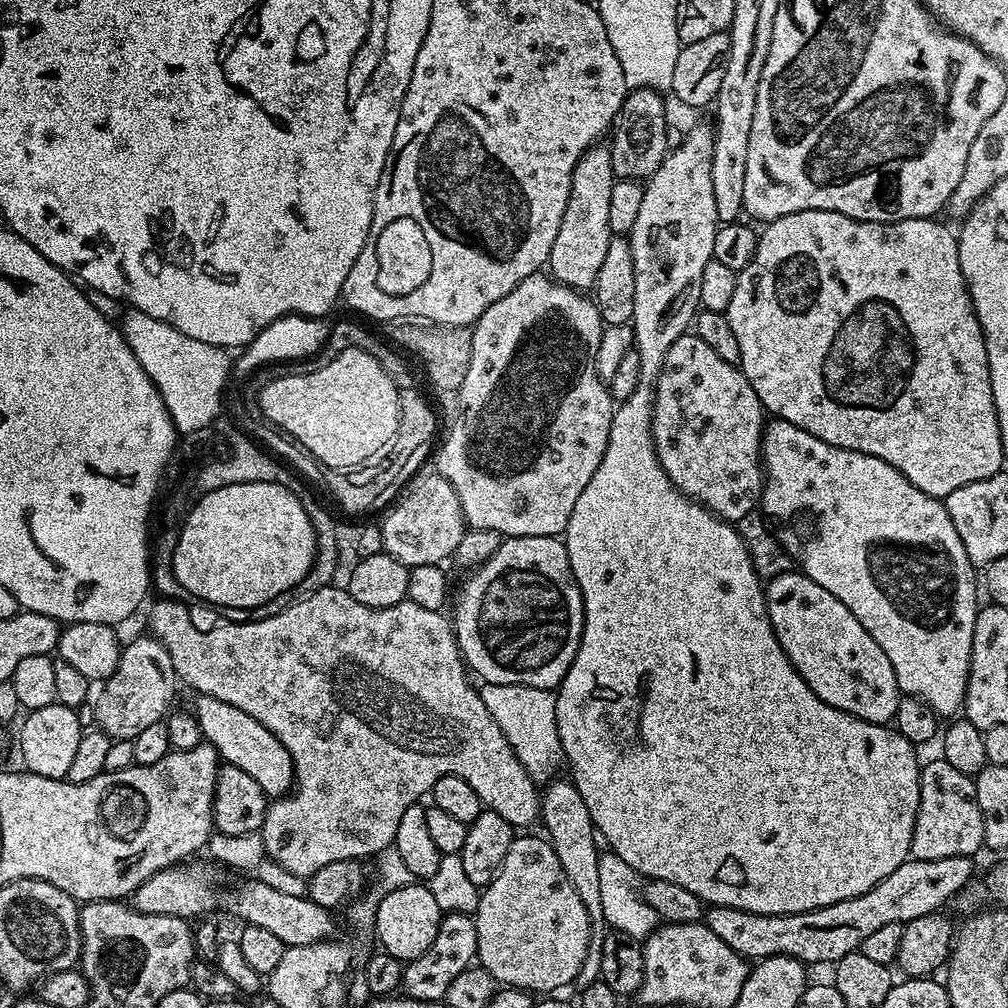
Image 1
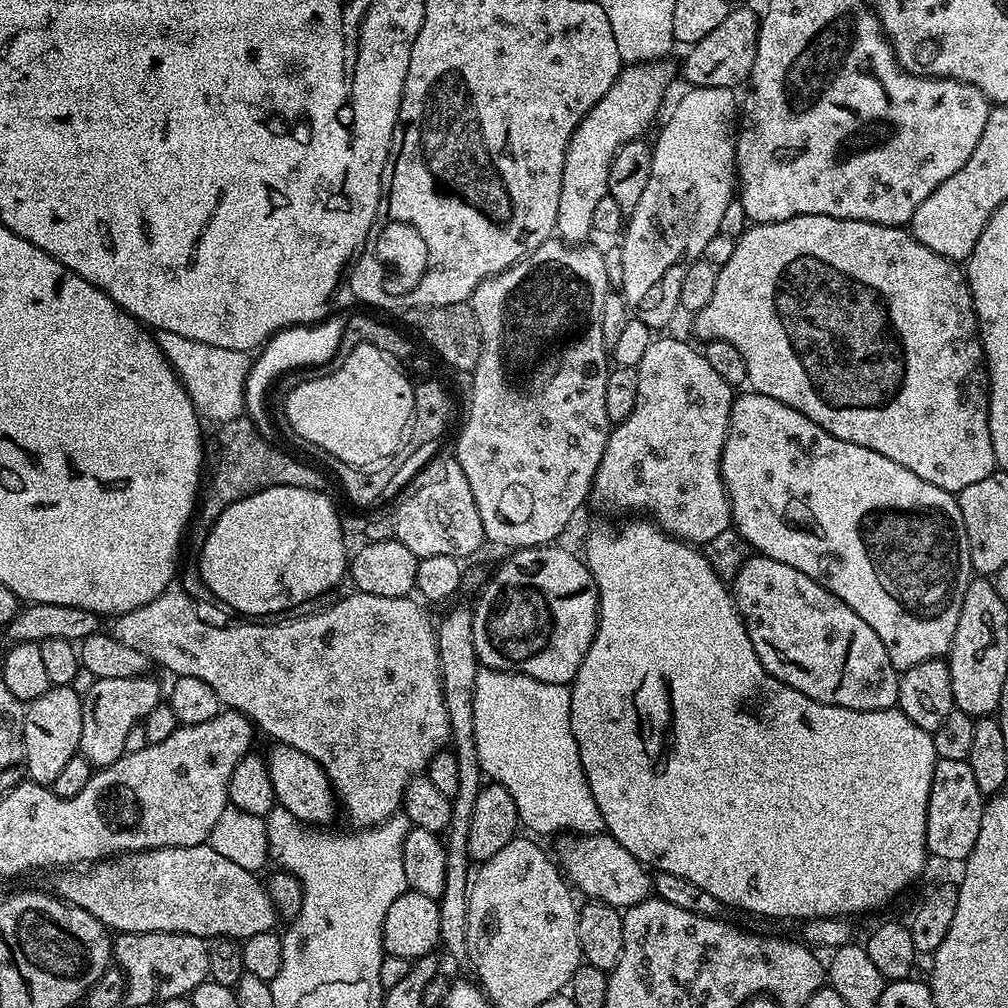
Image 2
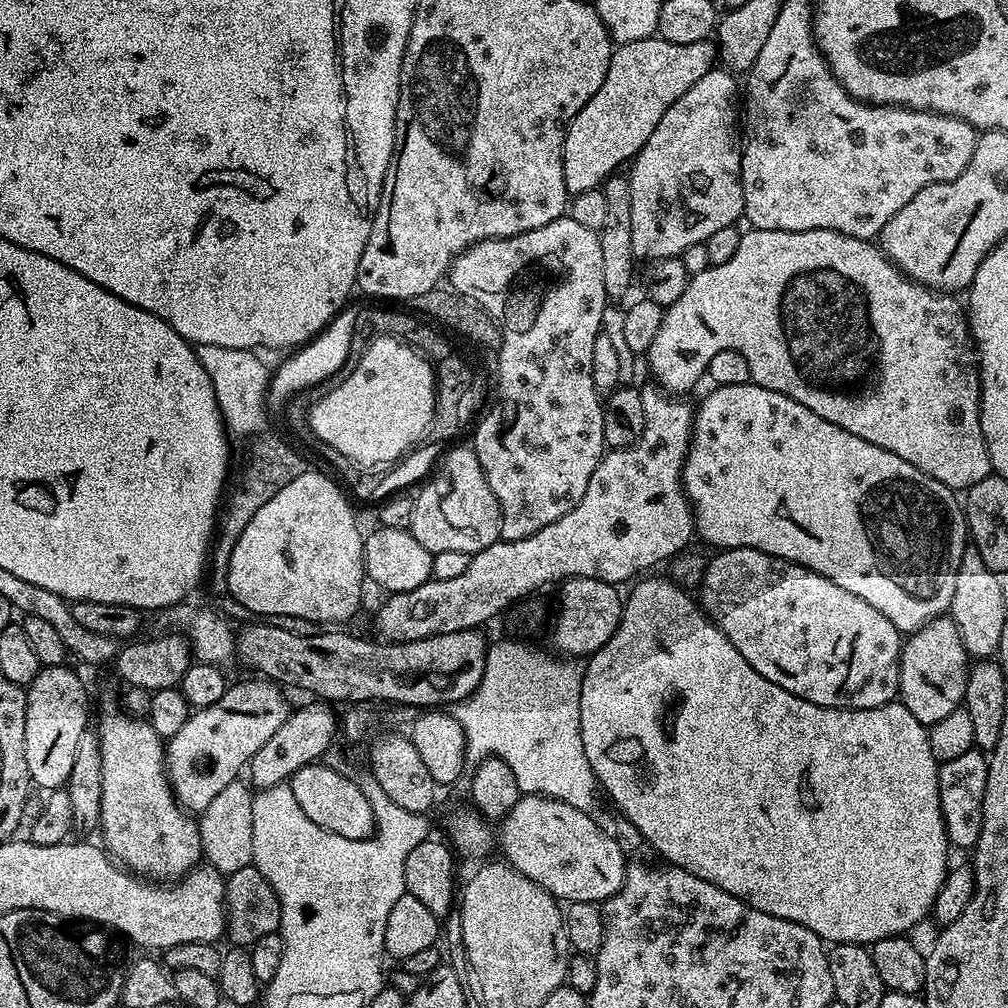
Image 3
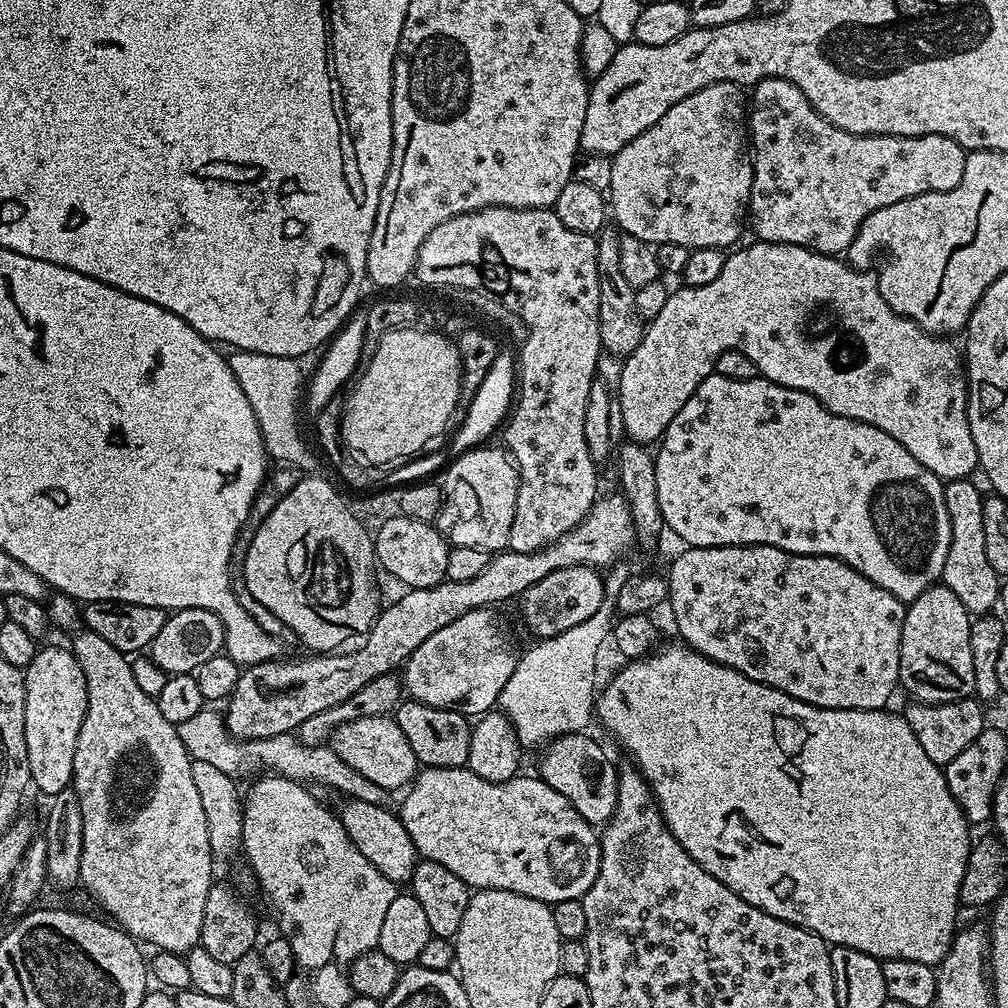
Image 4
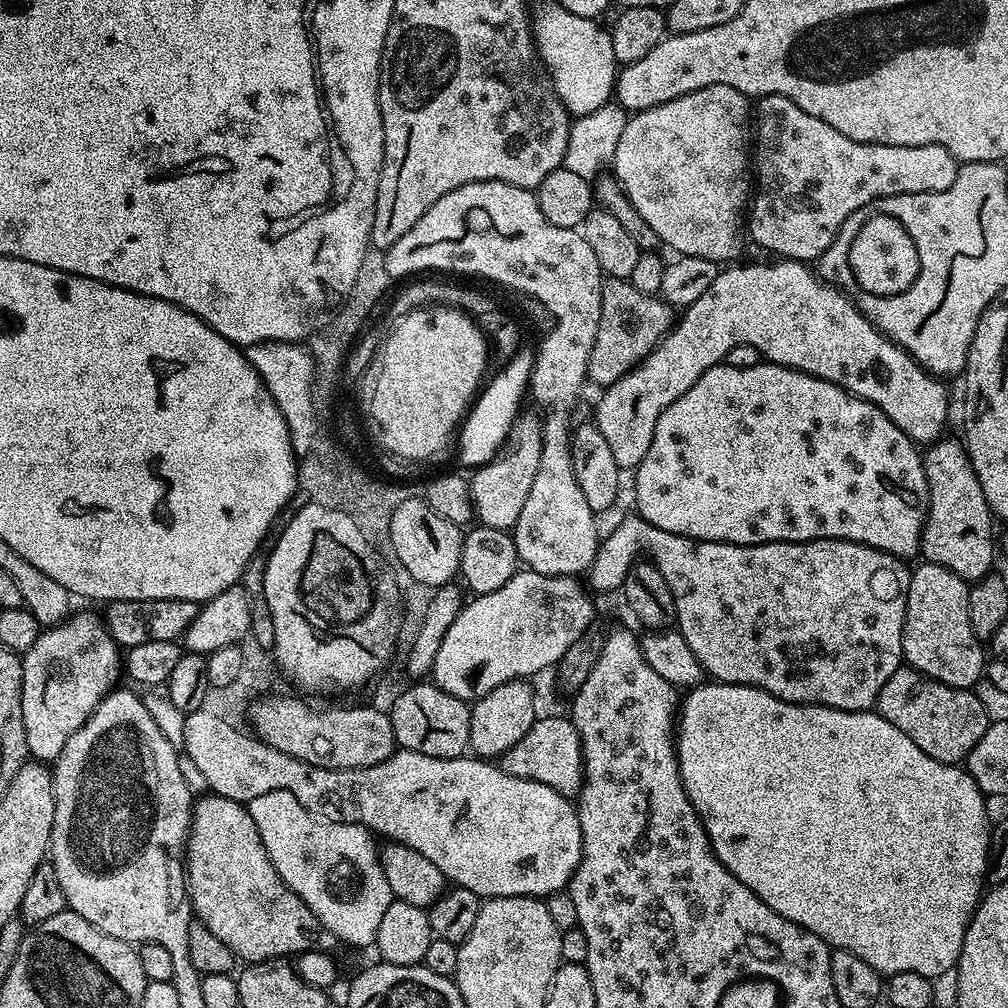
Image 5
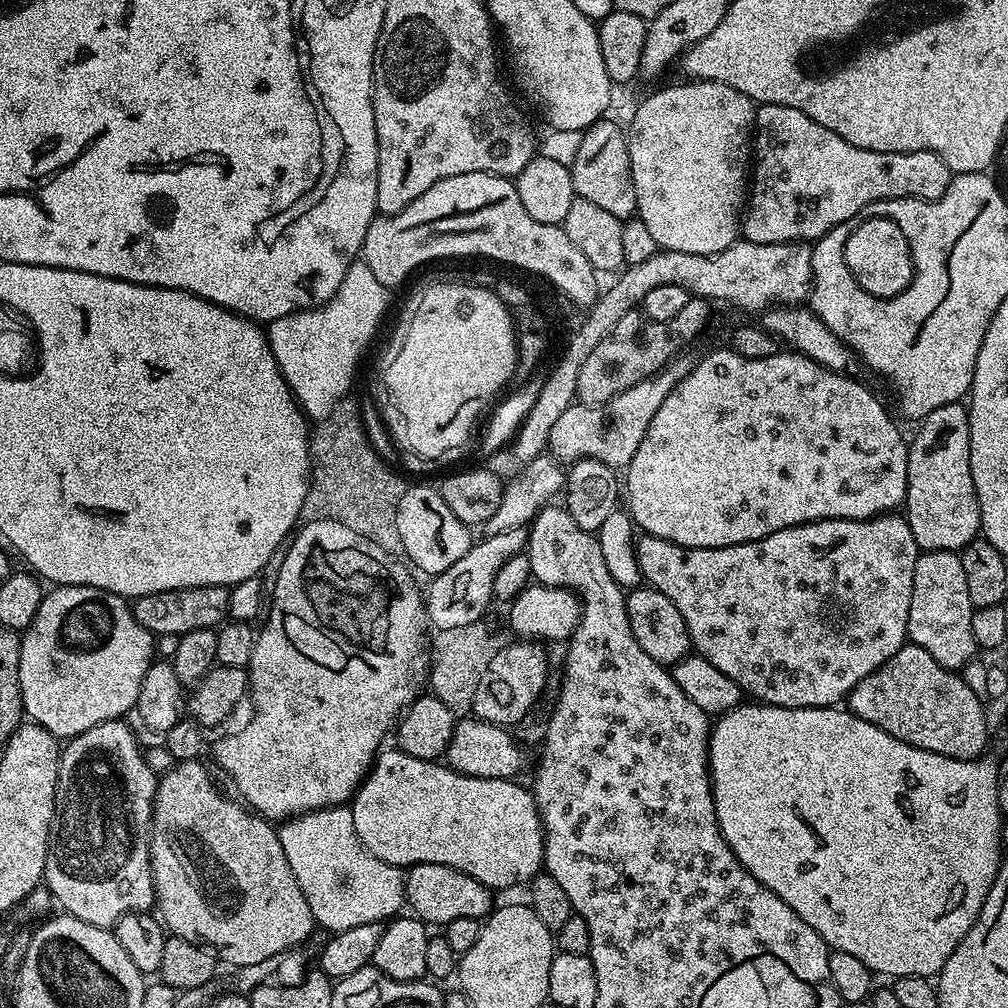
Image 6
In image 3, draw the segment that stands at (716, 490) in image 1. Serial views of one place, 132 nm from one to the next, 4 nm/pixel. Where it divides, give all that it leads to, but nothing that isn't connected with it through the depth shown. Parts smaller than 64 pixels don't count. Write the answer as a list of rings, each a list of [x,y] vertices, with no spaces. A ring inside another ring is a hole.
[[[646,386],[640,388],[642,394],[642,410],[646,414],[646,426],[642,430],[642,438],[638,438],[628,448],[617,448],[609,451],[600,459],[598,466],[594,470],[594,474],[590,474],[590,482],[586,485],[586,494],[582,494],[582,502],[578,502],[578,506],[574,506],[574,510],[570,510],[570,514],[562,514],[562,518],[558,518],[558,522],[550,522],[550,526],[542,526],[542,530],[538,530],[538,534],[534,534],[530,538],[522,538],[521,540],[502,540],[486,546],[486,550],[475,553],[472,556],[470,566],[465,570],[459,578],[446,578],[445,580],[427,580],[422,586],[418,586],[409,592],[393,592],[387,597],[388,601],[381,606],[376,612],[376,628],[381,632],[385,641],[394,644],[405,644],[411,640],[421,640],[427,636],[441,636],[442,634],[450,634],[451,632],[461,632],[462,630],[476,630],[487,620],[492,620],[507,604],[515,602],[519,596],[528,596],[531,592],[536,592],[539,588],[544,588],[547,584],[553,586],[559,585],[565,580],[573,580],[574,578],[598,578],[607,584],[623,585],[623,580],[631,578],[635,572],[644,572],[647,568],[652,568],[655,564],[671,561],[672,557],[678,555],[683,548],[689,547],[693,543],[694,533],[696,532],[696,522],[692,515],[692,505],[688,502],[688,496],[684,493],[684,459],[688,457],[688,448],[692,445],[692,422],[694,419],[693,405],[688,405],[684,398],[673,398],[669,393],[661,390],[659,387]]]

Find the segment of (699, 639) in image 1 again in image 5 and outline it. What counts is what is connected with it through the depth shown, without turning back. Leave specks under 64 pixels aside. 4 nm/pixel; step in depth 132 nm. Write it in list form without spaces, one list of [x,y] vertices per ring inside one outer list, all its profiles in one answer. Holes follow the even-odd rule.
[[[715,84],[714,86],[706,86],[702,90],[694,90],[690,94],[686,94],[685,96],[679,96],[678,98],[674,98],[670,102],[666,102],[665,104],[659,104],[658,106],[654,106],[653,108],[648,108],[645,112],[638,112],[627,117],[625,122],[625,129],[622,132],[622,138],[618,141],[617,149],[614,150],[613,158],[610,163],[611,171],[614,173],[616,177],[616,181],[622,186],[622,190],[625,194],[630,198],[630,202],[634,206],[634,210],[638,210],[638,214],[642,214],[642,218],[646,218],[646,223],[651,226],[654,230],[654,234],[658,234],[658,238],[660,239],[661,245],[667,246],[669,244],[670,247],[676,251],[676,254],[680,256],[697,256],[698,258],[706,258],[707,260],[714,260],[717,262],[723,262],[723,260],[728,260],[724,262],[732,262],[732,260],[736,256],[736,239],[740,236],[740,228],[742,232],[742,225],[746,220],[746,209],[750,204],[750,193],[754,188],[754,176],[750,171],[750,100],[749,97],[743,96],[738,90],[734,90],[730,86],[722,86],[721,84]],[[701,682],[683,697],[678,708],[678,723],[674,728],[676,757],[682,786],[712,844],[714,854],[742,886],[754,890],[770,910],[782,918],[810,930],[822,938],[829,949],[858,954],[862,962],[870,962],[874,970],[885,977],[903,972],[922,974],[929,978],[953,971],[962,954],[968,923],[980,905],[986,888],[990,823],[988,804],[974,778],[963,767],[943,764],[923,752],[898,726],[890,726],[875,710],[843,712],[824,708],[820,704],[791,704],[771,696],[761,688],[745,684]]]

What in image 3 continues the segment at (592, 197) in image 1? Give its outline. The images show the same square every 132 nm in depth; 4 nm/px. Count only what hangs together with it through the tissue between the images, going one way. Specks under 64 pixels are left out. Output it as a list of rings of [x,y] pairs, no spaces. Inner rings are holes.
[[[649,38],[647,40],[639,40],[638,42],[630,42],[629,44],[621,44],[615,49],[610,58],[610,66],[606,70],[606,78],[602,82],[602,86],[598,86],[598,94],[594,94],[594,98],[590,98],[590,102],[586,102],[586,106],[582,106],[580,113],[568,123],[568,129],[564,132],[564,157],[562,158],[562,180],[566,182],[566,190],[572,196],[582,194],[586,190],[594,190],[600,188],[609,176],[617,171],[619,164],[627,165],[642,150],[642,146],[646,146],[646,142],[650,138],[650,134],[654,134],[654,126],[658,126],[658,122],[662,122],[662,114],[666,114],[666,110],[670,110],[670,106],[674,102],[678,102],[678,98],[682,98],[682,94],[686,94],[686,90],[690,90],[690,86],[694,86],[694,82],[698,82],[698,78],[702,78],[702,74],[711,72],[718,60],[718,48],[715,43],[703,40],[702,42],[694,42],[693,44],[675,44],[674,42],[666,42],[659,38]]]

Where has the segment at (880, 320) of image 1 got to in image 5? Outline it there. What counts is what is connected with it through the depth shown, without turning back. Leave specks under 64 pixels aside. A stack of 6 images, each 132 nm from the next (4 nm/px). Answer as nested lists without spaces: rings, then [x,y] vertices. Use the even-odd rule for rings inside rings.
[[[783,258],[775,262],[777,264],[744,264],[741,268],[728,266],[725,272],[724,269],[717,271],[706,294],[679,313],[672,331],[664,335],[660,345],[637,368],[601,391],[604,393],[596,404],[594,423],[598,430],[602,430],[614,454],[614,462],[618,462],[621,470],[634,470],[642,458],[646,458],[646,450],[650,450],[650,442],[654,442],[654,426],[658,426],[662,410],[666,410],[670,402],[682,398],[682,394],[686,394],[686,390],[690,390],[690,386],[694,386],[706,370],[721,363],[734,346],[743,344],[754,346],[769,364],[797,368],[799,372],[834,382],[850,394],[876,404],[878,410],[882,410],[882,414],[886,414],[886,418],[890,418],[890,422],[894,422],[894,426],[898,426],[898,430],[902,430],[917,445],[935,444],[945,435],[944,423],[948,420],[945,381],[926,371],[912,355],[902,351],[888,336],[882,335],[857,310],[855,299],[847,291],[820,279],[807,263]]]

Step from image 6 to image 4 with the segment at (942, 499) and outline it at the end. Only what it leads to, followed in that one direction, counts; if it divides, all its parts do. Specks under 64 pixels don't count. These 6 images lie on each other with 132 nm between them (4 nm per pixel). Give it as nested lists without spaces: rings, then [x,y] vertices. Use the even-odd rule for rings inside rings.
[[[965,478],[950,480],[944,485],[946,510],[950,514],[950,554],[946,554],[942,582],[954,590],[954,594],[958,594],[958,602],[966,606],[969,614],[979,618],[997,607],[1002,577],[994,570],[994,566],[990,566],[990,558],[986,558],[986,533],[982,527],[985,497],[980,496],[972,482]]]

